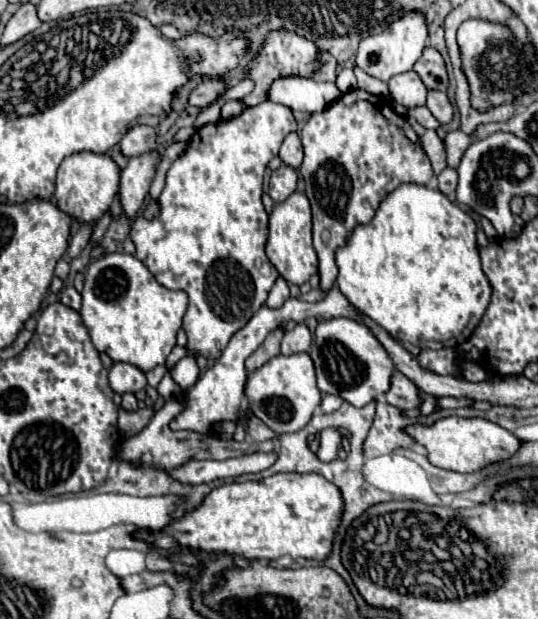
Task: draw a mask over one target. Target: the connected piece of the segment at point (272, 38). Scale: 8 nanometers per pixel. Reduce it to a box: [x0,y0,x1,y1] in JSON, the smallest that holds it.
[241,29,321,107]

